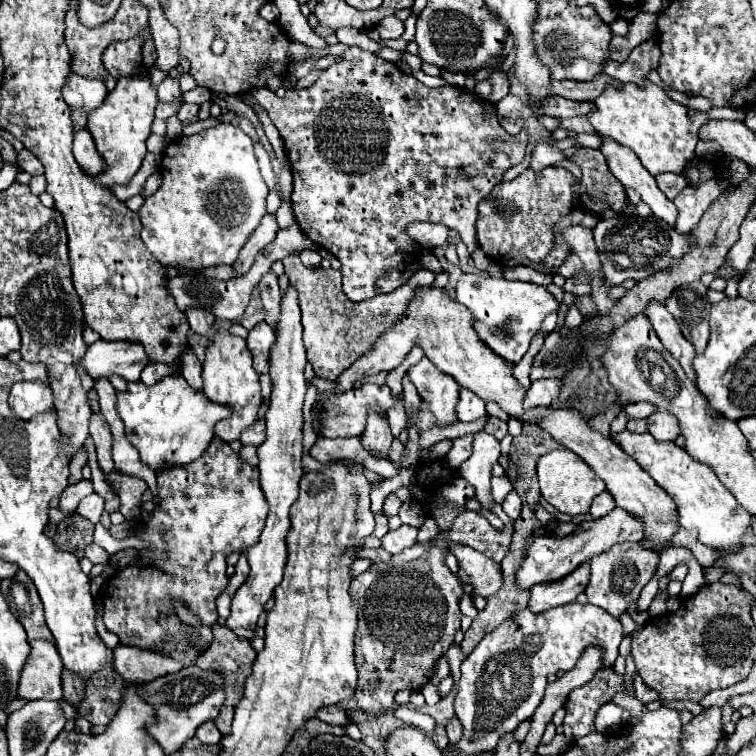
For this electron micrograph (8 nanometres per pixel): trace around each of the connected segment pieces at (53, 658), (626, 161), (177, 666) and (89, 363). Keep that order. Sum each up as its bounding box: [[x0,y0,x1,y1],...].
[[18,639,62,699],[600,137,678,225],[112,645,182,683],[82,339,150,383]]

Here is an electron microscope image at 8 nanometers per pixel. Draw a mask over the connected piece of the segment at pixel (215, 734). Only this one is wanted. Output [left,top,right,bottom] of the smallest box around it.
[196,721,222,745]

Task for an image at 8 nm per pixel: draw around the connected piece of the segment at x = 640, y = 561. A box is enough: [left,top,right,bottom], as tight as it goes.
[584,543,660,619]

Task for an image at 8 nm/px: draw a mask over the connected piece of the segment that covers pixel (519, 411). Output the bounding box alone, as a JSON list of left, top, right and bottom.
[334,285,546,421]

